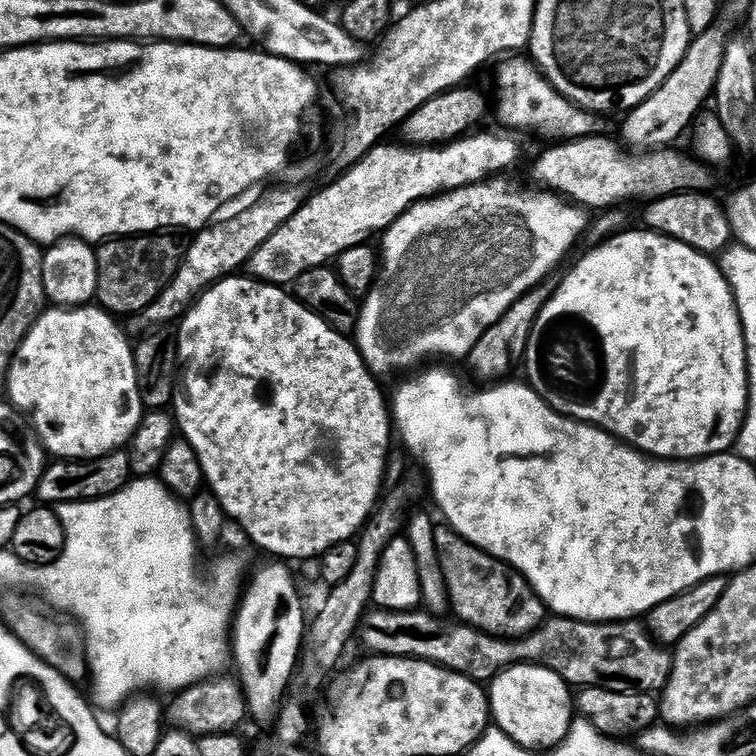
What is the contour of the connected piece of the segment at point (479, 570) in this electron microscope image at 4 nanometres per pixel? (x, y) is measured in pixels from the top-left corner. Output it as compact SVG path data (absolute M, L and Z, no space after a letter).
M447 526L437 527L436 545L446 578L451 611L453 613L456 611L464 619L461 621L467 627L476 629L479 624L530 624L530 618L508 618L510 608L516 608L518 604L537 596L532 588L531 590L514 590L506 598L508 565L486 554L470 541L464 540Z

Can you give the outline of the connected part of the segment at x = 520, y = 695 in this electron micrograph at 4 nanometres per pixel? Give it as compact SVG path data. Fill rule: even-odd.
M517 662L503 669L487 689L491 719L499 731L533 753L557 748L572 729L574 692L558 673L540 664Z

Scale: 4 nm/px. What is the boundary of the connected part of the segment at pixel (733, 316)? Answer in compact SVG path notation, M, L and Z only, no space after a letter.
M625 230L595 245L576 265L572 273L555 289L554 295L548 301L547 315L566 316L565 318L579 319L587 316L595 325L596 333L602 338L602 345L606 350L606 386L604 396L594 402L594 406L580 408L575 419L581 422L595 424L611 432L617 440L631 444L638 452L662 460L703 460L706 456L717 456L720 452L727 452L735 445L740 428L744 425L744 415L748 409L748 348L744 345L744 331L740 325L740 315L734 302L734 294L720 272L720 265L711 255L691 248L672 240L668 236L661 236L659 232L643 230L644 232L631 232Z

